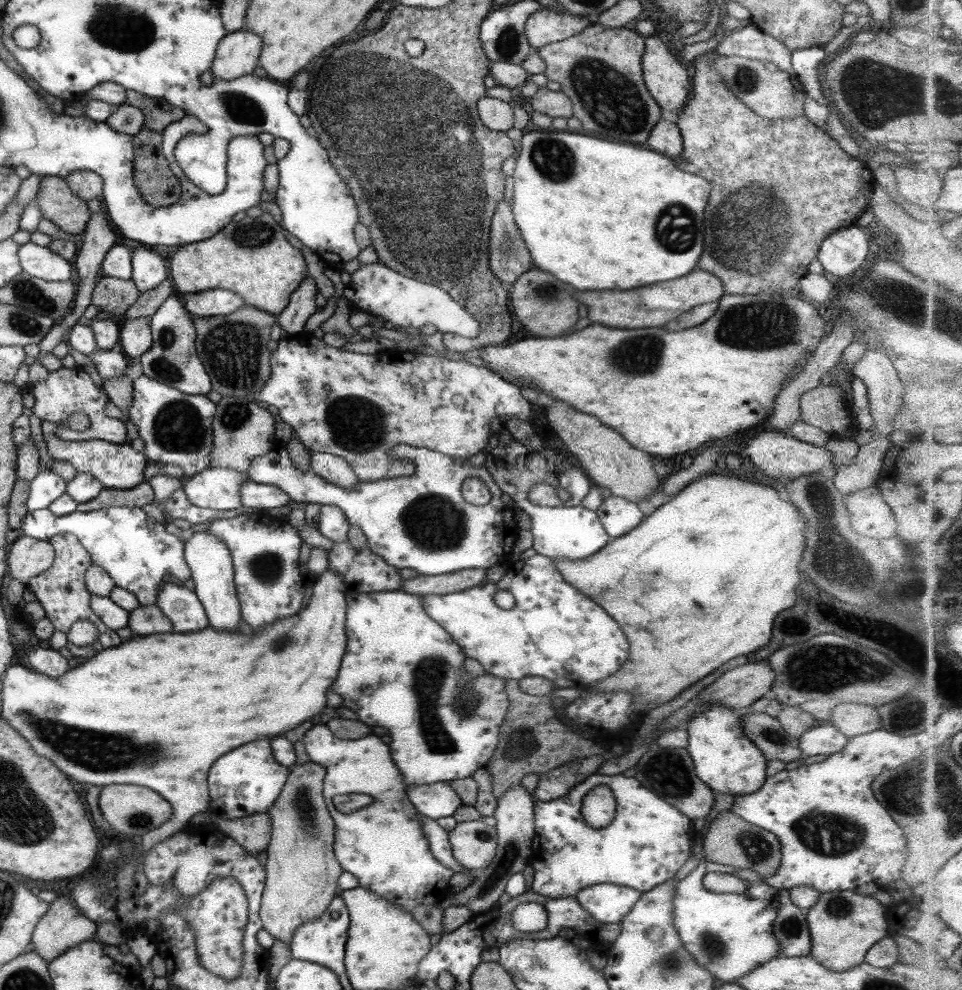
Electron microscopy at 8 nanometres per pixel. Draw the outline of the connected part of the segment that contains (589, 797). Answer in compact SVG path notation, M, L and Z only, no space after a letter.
M597 785L587 791L580 805L580 816L586 826L593 829L607 827L614 818L616 810L615 797L607 785Z

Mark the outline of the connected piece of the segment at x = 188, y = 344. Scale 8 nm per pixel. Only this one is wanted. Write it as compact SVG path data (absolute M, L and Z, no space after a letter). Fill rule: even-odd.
M169 296L159 304L159 308L150 316L149 327L152 344L140 357L142 375L174 387L183 395L206 395L211 390L211 385L196 354L196 332L191 315L175 296Z

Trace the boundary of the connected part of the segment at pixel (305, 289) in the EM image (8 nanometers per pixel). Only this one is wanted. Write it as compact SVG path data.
M307 274L301 285L291 293L287 306L276 316L277 332L285 332L285 338L304 335L303 325L317 309L315 292L315 281Z

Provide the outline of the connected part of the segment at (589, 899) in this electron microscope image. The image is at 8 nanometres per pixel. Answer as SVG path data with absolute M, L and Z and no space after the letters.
M599 884L584 886L573 897L596 921L615 924L625 918L640 896L640 891L626 886Z

